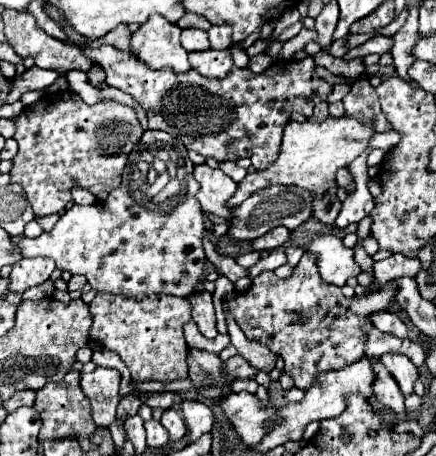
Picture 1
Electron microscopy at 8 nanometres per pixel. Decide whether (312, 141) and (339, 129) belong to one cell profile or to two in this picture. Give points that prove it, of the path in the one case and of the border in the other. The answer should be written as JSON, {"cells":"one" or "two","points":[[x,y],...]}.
{"cells":"one","points":[[326,136]]}

